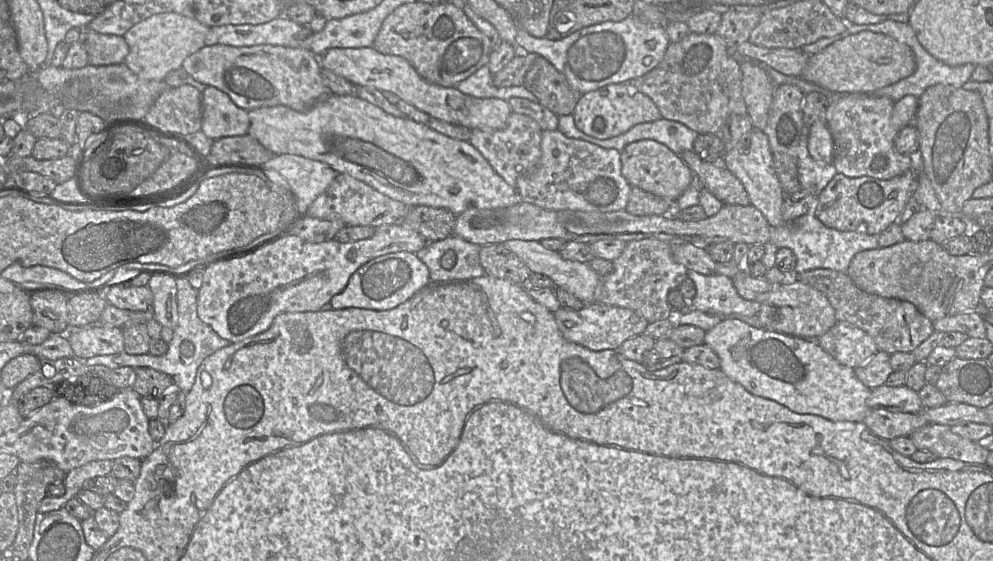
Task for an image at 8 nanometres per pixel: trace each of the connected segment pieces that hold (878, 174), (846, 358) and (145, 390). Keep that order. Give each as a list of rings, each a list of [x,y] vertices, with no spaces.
[[[834,93],[826,96],[829,106],[826,111],[826,126],[833,140],[833,160],[832,165],[837,173],[848,178],[858,178],[862,176],[887,180],[900,176],[903,173],[914,169],[920,171],[920,162],[915,156],[902,155],[894,149],[894,139],[899,131],[891,123],[891,114],[894,101],[888,97],[877,97],[871,93]]]
[[[838,321],[817,341],[836,361],[853,369],[879,351],[874,339],[866,331],[844,321]]]
[[[135,368],[130,389],[139,397],[160,400],[175,388],[174,381],[167,374],[152,368]]]

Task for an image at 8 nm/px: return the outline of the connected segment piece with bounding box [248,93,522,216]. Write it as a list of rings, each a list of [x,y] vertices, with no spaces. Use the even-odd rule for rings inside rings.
[[[329,93],[303,112],[278,105],[248,111],[248,115],[248,134],[273,154],[294,154],[326,163],[337,173],[349,174],[409,207],[444,208],[457,216],[470,207],[498,209],[522,201],[517,189],[510,186],[469,141],[453,139],[408,117],[388,114],[356,95]]]

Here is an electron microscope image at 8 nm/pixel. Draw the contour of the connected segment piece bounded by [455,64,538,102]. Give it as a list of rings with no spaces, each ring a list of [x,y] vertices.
[[[486,64],[465,80],[459,82],[455,88],[466,95],[477,98],[499,98],[508,101],[512,97],[519,97],[538,102],[537,98],[524,85],[496,87],[493,84],[493,77]]]

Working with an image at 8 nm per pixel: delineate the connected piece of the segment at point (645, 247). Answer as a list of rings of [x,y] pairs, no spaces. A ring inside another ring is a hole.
[[[649,238],[631,240],[626,243],[622,253],[613,260],[611,273],[601,277],[596,302],[631,309],[643,316],[649,323],[668,320],[672,311],[672,307],[668,303],[668,294],[677,289],[687,278],[687,271],[685,266],[674,259],[671,244]]]

